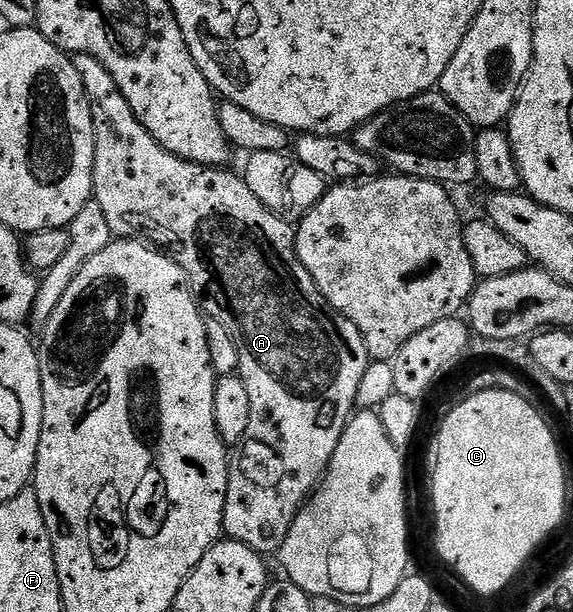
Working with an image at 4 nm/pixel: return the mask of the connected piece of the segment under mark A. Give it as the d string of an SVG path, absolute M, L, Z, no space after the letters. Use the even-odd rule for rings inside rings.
M86 55L72 56L73 64L75 65L75 73L79 73L79 81L83 81L83 89L87 93L87 101L91 105L91 117L95 125L95 165L93 166L93 199L99 205L99 209L103 209L103 217L107 217L107 225L111 225L114 236L123 239L137 239L140 237L142 240L148 241L153 245L160 245L162 248L167 249L168 254L176 263L181 266L183 273L189 279L189 285L193 289L193 294L197 296L198 304L206 316L215 321L219 321L219 325L224 325L227 333L231 333L231 337L235 337L235 349L239 349L239 369L237 374L240 375L243 385L247 385L247 398L251 401L251 421L247 421L247 433L245 438L239 444L239 450L236 452L235 458L232 460L229 469L229 484L227 485L227 501L225 502L225 512L223 513L223 531L226 536L235 541L239 541L243 545L247 545L258 555L262 557L270 557L269 555L276 556L281 550L283 541L287 541L287 533L291 529L291 525L295 521L295 517L299 513L299 509L307 502L310 495L317 489L318 483L321 478L325 476L325 470L329 468L331 457L335 453L335 445L339 445L339 437L343 437L343 429L349 423L349 416L354 414L357 407L357 394L359 393L359 385L363 381L363 377L367 373L370 365L369 354L367 353L367 345L365 339L359 333L359 329L347 317L343 317L336 311L336 309L323 297L323 293L315 285L315 281L311 277L311 273L307 273L307 269L303 269L303 261L299 261L297 256L297 236L294 228L285 219L280 219L275 213L271 213L271 209L267 209L267 205L263 205L263 201L259 201L259 197L255 197L255 193L251 193L251 189L245 184L244 178L240 174L232 175L229 169L218 169L215 167L204 167L198 163L191 161L183 161L179 157L175 157L175 153L167 153L167 149L163 149L163 145L159 145L155 141L155 137L151 137L151 133L147 133L147 129L139 121L139 117L135 117L135 113L131 109L131 105L127 105L127 97L123 97L123 93L119 89L119 85L115 85L115 81L111 77L111 73L107 73L107 69L103 69L103 65L99 65L99 61L95 61L95 57L87 57Z

